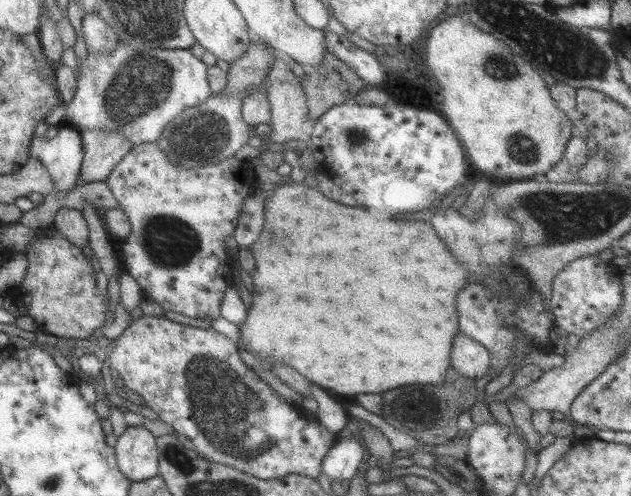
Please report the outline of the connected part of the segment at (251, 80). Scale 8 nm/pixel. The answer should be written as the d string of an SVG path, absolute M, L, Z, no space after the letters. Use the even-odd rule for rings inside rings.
M253 37L248 48L244 50L244 54L229 64L228 72L226 72L226 87L216 95L222 95L222 93L232 95L260 84L277 55L278 53L266 43Z

